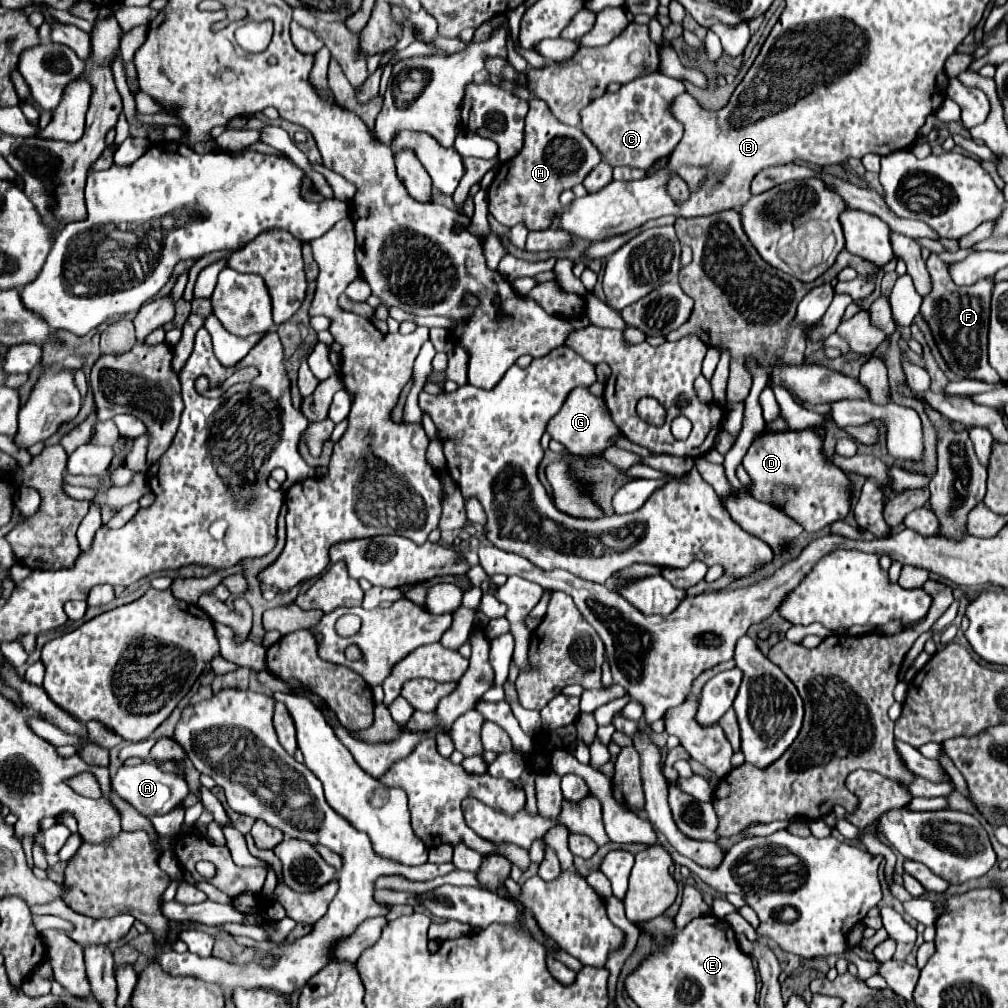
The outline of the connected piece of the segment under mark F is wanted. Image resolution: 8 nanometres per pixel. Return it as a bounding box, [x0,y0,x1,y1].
[921,253,999,383]

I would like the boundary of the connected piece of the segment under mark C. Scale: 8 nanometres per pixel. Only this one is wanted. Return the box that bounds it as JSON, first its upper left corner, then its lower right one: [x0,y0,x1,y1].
[581,71,685,171]

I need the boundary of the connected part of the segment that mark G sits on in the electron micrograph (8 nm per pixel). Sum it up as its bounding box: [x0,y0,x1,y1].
[549,389,623,459]

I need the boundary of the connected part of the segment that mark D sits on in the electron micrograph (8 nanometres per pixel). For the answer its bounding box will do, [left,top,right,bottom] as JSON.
[743,429,851,531]

